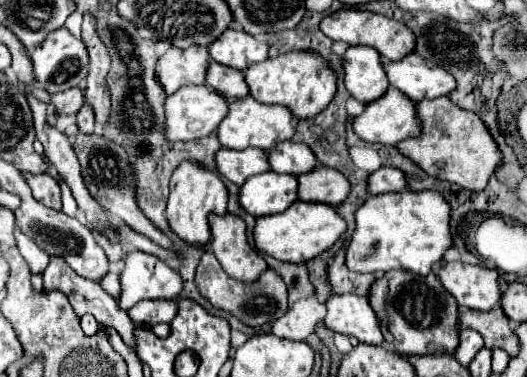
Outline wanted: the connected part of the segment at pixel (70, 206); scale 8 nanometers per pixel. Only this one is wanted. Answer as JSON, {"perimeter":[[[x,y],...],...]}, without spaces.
{"perimeter":[[[63,178],[60,179],[59,185],[61,194],[63,194],[63,212],[65,212],[67,216],[75,216],[75,212],[77,212],[77,202],[75,202],[75,198],[73,198],[70,188]]]}

